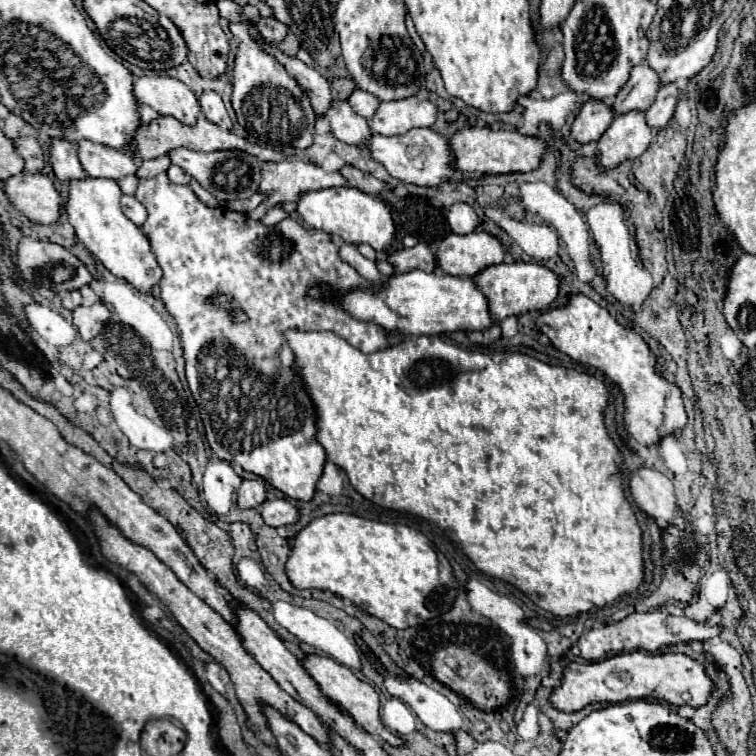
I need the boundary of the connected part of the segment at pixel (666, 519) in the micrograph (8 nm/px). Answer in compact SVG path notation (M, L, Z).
M640 468L630 478L630 492L636 504L656 520L656 524L664 530L666 526L674 526L678 530L686 528L684 512L678 508L676 492L672 482L650 468Z

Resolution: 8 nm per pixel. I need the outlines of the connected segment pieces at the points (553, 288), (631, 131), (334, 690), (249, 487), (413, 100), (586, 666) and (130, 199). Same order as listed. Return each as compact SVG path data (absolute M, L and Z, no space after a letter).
M514 262L514 264L498 264L482 270L478 278L474 278L476 286L488 296L490 312L500 322L506 316L520 316L532 310L548 308L556 296L560 286L560 276L540 264L534 262Z
M632 110L618 114L610 128L598 142L598 162L606 168L624 162L626 158L638 158L654 138L654 128L646 122L646 114Z
M306 656L306 658L302 660L302 666L304 666L306 672L316 680L316 684L318 684L320 690L322 690L322 694L328 696L328 698L330 698L334 704L338 704L340 708L344 708L368 734L380 736L380 738L382 738L386 744L390 744L390 746L406 746L406 740L404 740L404 738L392 734L392 732L386 730L386 726L382 724L380 712L378 712L378 710L380 710L380 700L378 700L376 690L374 690L370 684L358 680L358 678L350 672L350 668L346 668L346 666L338 664L338 662L334 662L332 658L326 658L326 656Z
M242 480L242 486L238 488L238 508L258 508L260 504L264 504L268 496L268 490L264 486L264 482L260 480Z
M416 96L380 102L378 112L370 120L370 128L382 136L398 136L418 126L432 126L436 122L436 112L436 104L430 100L418 100Z
M636 650L628 654L610 656L602 662L572 662L564 670L562 686L550 696L552 704L562 712L576 712L588 704L616 704L640 698L660 698L672 706L704 706L716 690L716 684L700 662L686 654L650 654Z
M122 196L120 204L122 204L124 216L132 220L136 226L142 226L142 222L146 220L146 208L134 196Z

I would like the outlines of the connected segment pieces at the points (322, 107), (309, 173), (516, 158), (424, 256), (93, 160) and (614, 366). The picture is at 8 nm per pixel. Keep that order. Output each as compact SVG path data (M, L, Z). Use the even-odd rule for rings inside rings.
M264 46L264 48L270 54L274 54L276 60L280 64L284 64L284 68L298 80L300 88L310 96L310 102L312 102L312 108L314 108L316 116L324 116L328 112L332 100L334 100L330 82L324 76L320 76L314 68L306 66L304 62L300 62L298 58L288 58L288 56L284 56L282 52L278 52L278 50L270 48L270 46Z
M300 160L262 162L260 192L264 194L264 202L254 212L250 212L248 216L254 218L254 220L260 220L272 206L276 206L280 202L296 202L306 192L316 192L316 190L324 190L324 188L340 188L340 186L348 186L346 178L340 172L324 172L316 164L304 164Z
M464 128L450 138L450 148L456 158L458 170L472 176L534 172L546 154L546 142L538 136L526 136L520 132L506 132L506 130L494 132L490 128Z
M426 242L416 244L414 248L402 248L398 252L394 252L392 256L388 256L386 252L378 252L376 262L388 260L390 264L394 264L396 272L412 272L412 270L424 270L424 272L434 272L438 262L434 252L430 250L430 246Z
M90 140L78 142L78 158L80 158L84 172L90 178L120 180L122 176L136 174L136 170L138 170L134 158L130 158L110 146L102 146L102 144L96 144Z
M576 294L564 308L550 308L544 312L536 320L536 326L560 352L568 354L574 362L602 370L620 386L630 406L630 410L624 412L626 430L640 444L654 446L666 436L676 436L676 430L682 430L688 424L680 388L666 380L658 370L656 356L650 352L642 336L634 328L620 324L606 308L582 294Z

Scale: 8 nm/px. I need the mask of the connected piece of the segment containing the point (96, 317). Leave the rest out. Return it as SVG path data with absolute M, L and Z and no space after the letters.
M96 302L94 306L78 306L74 310L74 326L78 328L82 340L92 340L96 334L100 334L108 318L110 310L102 302Z

